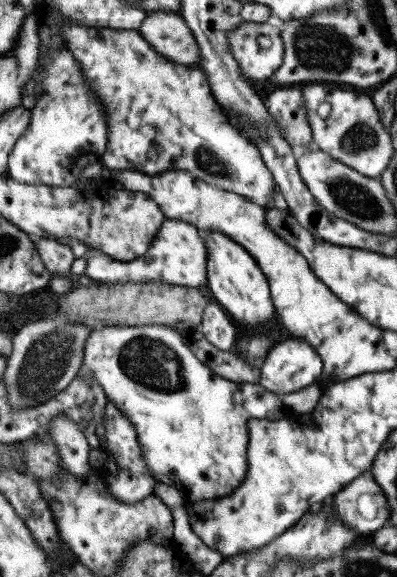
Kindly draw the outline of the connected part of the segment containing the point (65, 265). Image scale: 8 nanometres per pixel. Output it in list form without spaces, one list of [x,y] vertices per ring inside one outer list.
[[[31,237],[42,264],[54,275],[70,275],[70,265],[75,257],[69,245],[61,245],[45,237]]]

